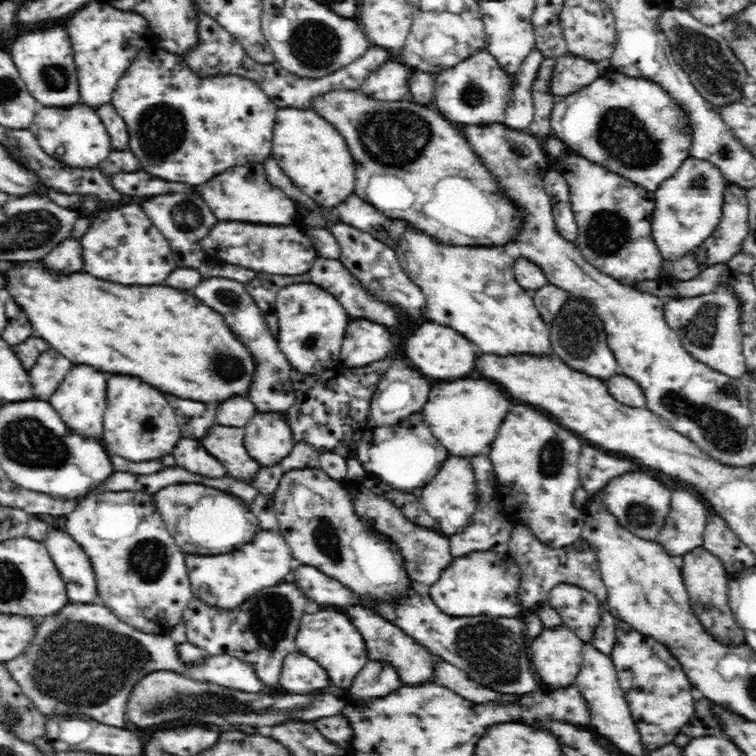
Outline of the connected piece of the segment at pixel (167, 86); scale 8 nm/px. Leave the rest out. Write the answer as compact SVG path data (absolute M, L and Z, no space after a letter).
M158 46L158 52L146 56L152 48L140 53L128 72L119 80L111 103L131 130L130 150L142 160L146 172L170 182L204 184L210 178L222 174L232 166L246 162L266 162L271 152L274 125L278 108L270 97L254 84L240 76L224 78L198 78L184 59L166 52Z

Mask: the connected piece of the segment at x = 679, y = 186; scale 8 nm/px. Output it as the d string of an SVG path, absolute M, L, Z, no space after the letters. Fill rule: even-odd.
M688 157L679 170L655 190L656 209L652 233L663 258L676 260L700 247L716 232L724 215L725 192L731 182L715 162Z

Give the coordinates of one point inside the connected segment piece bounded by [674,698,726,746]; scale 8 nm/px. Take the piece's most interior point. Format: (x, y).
(705, 722)

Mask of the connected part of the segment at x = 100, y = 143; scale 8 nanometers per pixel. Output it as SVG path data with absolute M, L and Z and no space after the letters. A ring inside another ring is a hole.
M80 103L71 107L49 107L39 106L34 115L32 126L28 128L34 132L40 140L40 146L52 154L54 158L68 162L70 166L96 166L112 156L116 148L112 146L112 140L106 125L96 111L96 108Z

